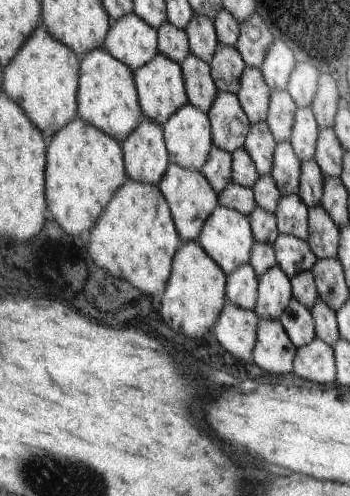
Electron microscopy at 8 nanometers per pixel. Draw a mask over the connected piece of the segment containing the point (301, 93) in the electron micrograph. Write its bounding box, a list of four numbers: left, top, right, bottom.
[285,62,319,108]

